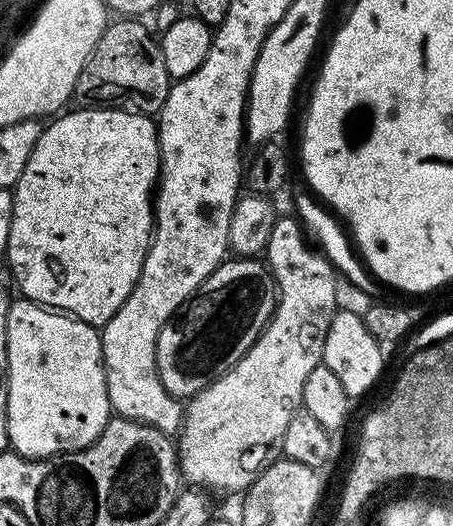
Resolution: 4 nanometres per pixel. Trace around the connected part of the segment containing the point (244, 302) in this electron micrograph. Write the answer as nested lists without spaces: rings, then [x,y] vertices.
[[[261,259],[233,260],[237,261],[222,261],[221,266],[189,298],[180,320],[168,321],[163,331],[159,331],[157,370],[163,387],[167,387],[173,397],[191,399],[200,389],[207,388],[216,377],[222,377],[256,343],[258,335],[264,331],[277,310],[277,283],[269,272],[268,264]]]

